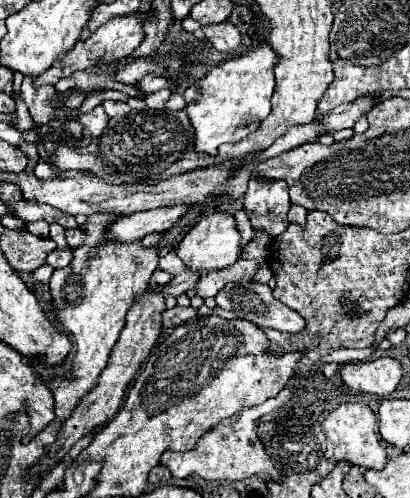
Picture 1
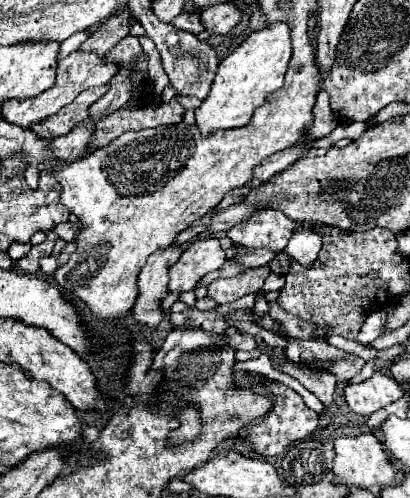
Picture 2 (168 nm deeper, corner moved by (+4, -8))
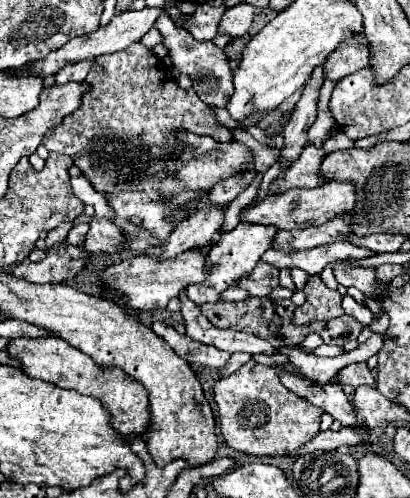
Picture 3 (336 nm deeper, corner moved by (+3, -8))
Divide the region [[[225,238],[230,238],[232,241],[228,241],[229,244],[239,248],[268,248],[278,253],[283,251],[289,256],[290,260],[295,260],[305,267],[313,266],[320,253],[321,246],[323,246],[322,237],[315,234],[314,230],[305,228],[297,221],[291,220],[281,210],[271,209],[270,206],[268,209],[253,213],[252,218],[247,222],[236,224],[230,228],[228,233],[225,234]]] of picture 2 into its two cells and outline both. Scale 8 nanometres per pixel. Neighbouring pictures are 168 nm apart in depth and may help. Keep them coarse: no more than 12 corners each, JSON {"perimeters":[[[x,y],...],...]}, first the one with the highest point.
{"perimeters":[[[269,206],[230,228],[239,248],[280,253],[297,221]],[[298,224],[283,252],[309,267],[317,260],[321,236]]]}

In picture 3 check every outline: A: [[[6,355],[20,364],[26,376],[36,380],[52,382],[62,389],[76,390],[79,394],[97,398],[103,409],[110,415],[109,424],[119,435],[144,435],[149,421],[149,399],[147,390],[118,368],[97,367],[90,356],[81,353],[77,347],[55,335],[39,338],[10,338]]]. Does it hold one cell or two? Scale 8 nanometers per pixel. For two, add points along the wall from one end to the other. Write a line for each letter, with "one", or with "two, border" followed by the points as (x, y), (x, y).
A: one

